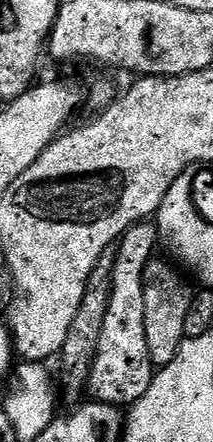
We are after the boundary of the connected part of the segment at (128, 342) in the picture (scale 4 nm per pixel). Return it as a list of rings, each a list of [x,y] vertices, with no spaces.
[[[142,221],[130,227],[119,240],[113,271],[113,291],[107,309],[106,323],[103,325],[102,340],[99,342],[98,356],[95,357],[88,390],[97,395],[102,403],[132,405],[147,393],[155,368],[147,347],[147,329],[143,311],[143,269],[147,269],[150,259],[158,250],[159,238],[152,222]]]

